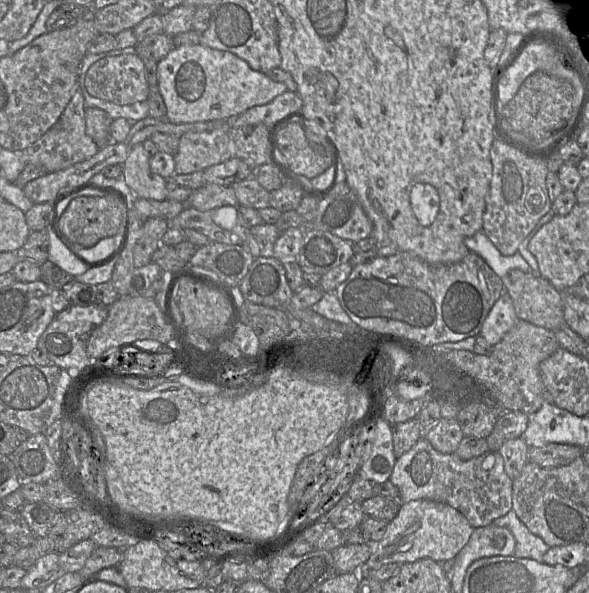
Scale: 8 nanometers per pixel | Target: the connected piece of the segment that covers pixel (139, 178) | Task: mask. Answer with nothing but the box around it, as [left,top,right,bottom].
[122,144,168,201]

